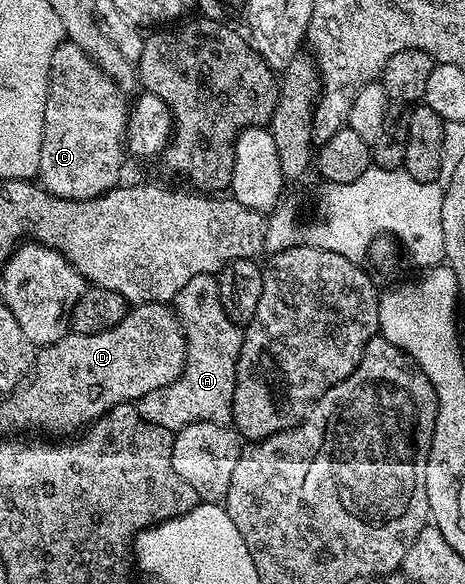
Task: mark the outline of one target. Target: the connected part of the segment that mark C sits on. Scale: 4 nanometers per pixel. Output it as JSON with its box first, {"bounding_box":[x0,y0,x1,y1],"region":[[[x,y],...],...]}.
{"bounding_box":[37,42,129,200],"region":[[[70,42],[57,46],[49,70],[37,177],[49,195],[66,200],[92,200],[120,183],[125,131],[129,126],[129,104],[122,95],[119,85],[96,66],[81,46]]]}

